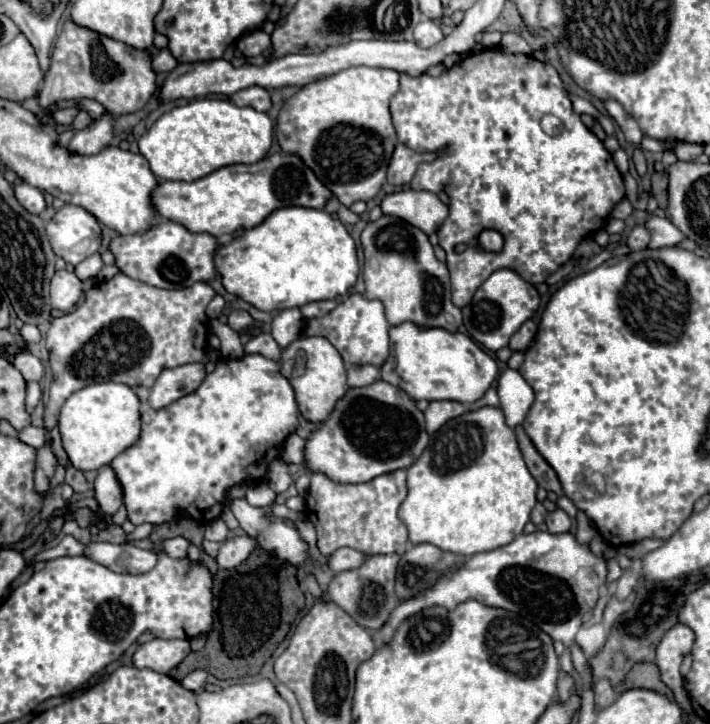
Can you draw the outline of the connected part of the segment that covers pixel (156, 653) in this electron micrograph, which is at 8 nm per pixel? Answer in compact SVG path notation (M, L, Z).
M152 639L134 653L138 669L148 667L158 673L170 673L190 653L190 641L184 639Z

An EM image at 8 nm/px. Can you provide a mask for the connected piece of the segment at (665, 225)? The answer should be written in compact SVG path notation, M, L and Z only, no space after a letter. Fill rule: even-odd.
M650 215L644 223L644 227L650 231L650 249L660 249L660 247L672 247L678 245L684 235L682 231L678 231L666 217L658 217L658 215Z

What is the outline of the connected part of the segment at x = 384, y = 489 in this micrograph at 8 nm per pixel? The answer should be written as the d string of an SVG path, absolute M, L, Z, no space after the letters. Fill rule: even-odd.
M392 471L372 479L370 483L346 485L328 479L322 473L312 475L308 493L308 515L318 531L318 549L322 555L330 555L340 547L350 547L366 555L374 553L398 553L408 547L408 531L398 519L398 507L406 497L406 471Z

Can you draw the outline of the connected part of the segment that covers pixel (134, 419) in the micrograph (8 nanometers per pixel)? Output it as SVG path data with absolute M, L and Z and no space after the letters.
M94 383L72 393L62 411L58 423L64 449L76 469L94 471L100 469L116 455L134 445L140 437L140 399L132 387L124 383Z

